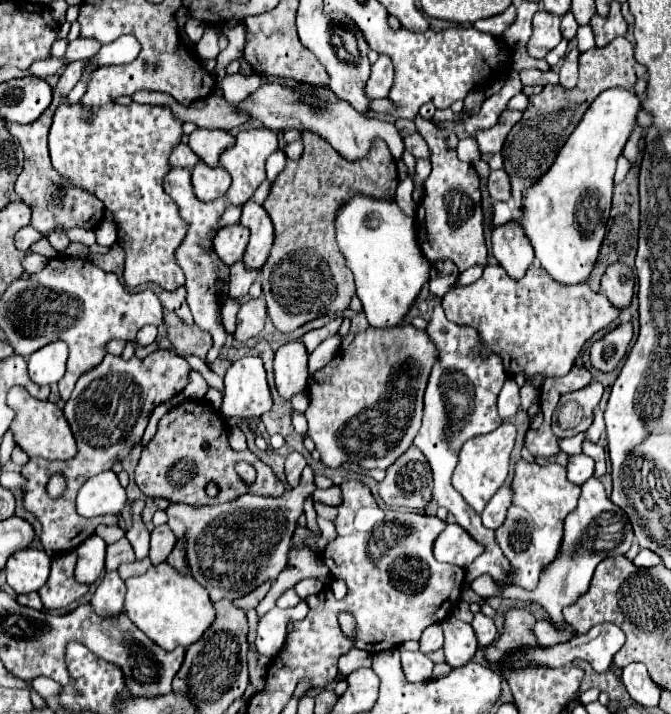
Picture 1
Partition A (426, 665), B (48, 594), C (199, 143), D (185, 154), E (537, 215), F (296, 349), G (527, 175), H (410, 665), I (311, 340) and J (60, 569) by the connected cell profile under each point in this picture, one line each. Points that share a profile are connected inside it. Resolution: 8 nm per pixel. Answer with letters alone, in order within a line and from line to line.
A H
B J
C
D
E
F
G
I

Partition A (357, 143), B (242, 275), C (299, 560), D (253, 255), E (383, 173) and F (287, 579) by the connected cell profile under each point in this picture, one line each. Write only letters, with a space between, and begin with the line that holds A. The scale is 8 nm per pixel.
A
B
C F
D
E

